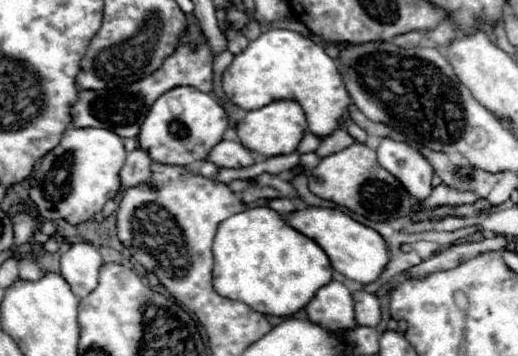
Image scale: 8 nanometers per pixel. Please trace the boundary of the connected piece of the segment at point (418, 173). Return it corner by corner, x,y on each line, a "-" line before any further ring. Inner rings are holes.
383,139
377,149
377,159
381,167
385,167
399,179
399,183
415,201
423,201
429,197
433,189
431,187
433,167
413,147
393,139

